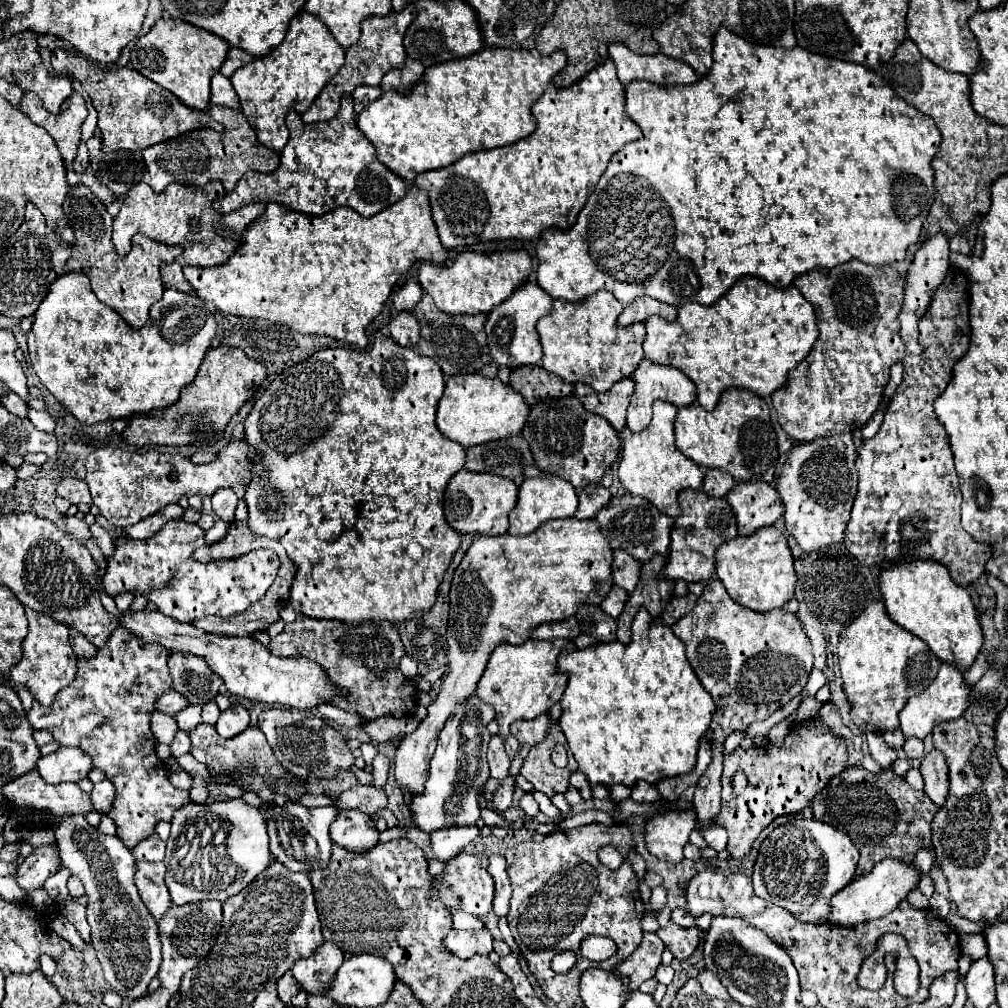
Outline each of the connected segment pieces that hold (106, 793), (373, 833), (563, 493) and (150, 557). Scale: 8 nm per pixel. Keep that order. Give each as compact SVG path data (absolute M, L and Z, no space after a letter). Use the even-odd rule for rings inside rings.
M104 779L102 783L96 783L90 797L98 813L108 813L114 801L114 785L108 779Z
M356 809L340 811L330 825L330 837L334 843L348 851L368 851L378 843L378 831L374 819Z
M540 473L534 479L526 479L520 487L520 495L518 495L518 503L516 507L510 511L510 535L528 535L534 529L538 529L538 525L550 521L550 519L560 519L560 517L570 517L576 513L578 507L578 497L574 487L570 485L570 481L558 477L558 475L550 475L550 473Z
M182 519L168 521L148 541L116 539L116 551L108 559L102 587L110 597L126 591L142 595L156 603L164 615L180 623L194 623L208 615L236 615L236 609L248 609L268 591L280 569L280 559L270 549L250 551L228 561L198 563L192 559L192 553L204 545L204 531L196 523L184 523Z

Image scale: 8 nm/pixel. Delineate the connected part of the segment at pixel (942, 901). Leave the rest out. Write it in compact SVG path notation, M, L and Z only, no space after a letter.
M934 893L934 897L932 897L932 905L930 905L932 909L936 909L938 911L938 915L944 919L946 915L948 915L948 911L950 911L950 901L946 899L946 897L942 897L942 895L938 895L938 893Z

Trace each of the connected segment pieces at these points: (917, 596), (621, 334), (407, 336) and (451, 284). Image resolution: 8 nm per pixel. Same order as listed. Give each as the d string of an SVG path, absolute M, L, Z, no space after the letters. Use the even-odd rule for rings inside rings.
M938 561L894 563L882 571L880 589L892 621L920 637L942 663L954 663L962 673L972 667L984 643L978 611L968 591L950 579L944 565Z
M598 291L574 305L568 301L554 301L550 313L538 321L540 343L544 349L544 357L540 361L542 369L568 383L586 383L598 393L604 393L622 377L632 377L644 357L642 341L646 337L646 329L642 323L620 327L616 319L622 311L624 305L608 291Z
M400 313L390 321L390 337L402 347L416 347L420 325L412 313Z
M502 251L502 253L460 253L454 263L430 265L422 263L418 269L418 281L428 293L436 307L448 315L478 315L490 313L494 307L504 303L520 285L530 279L532 259L526 251Z

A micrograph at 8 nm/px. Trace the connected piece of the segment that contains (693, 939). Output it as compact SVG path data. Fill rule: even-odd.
M668 923L666 927L662 927L658 933L656 933L662 943L666 945L666 949L670 949L674 953L676 959L684 961L688 959L696 947L700 945L700 937L702 937L702 929L700 927L690 927L690 929L684 929L684 927L678 927L674 923Z

